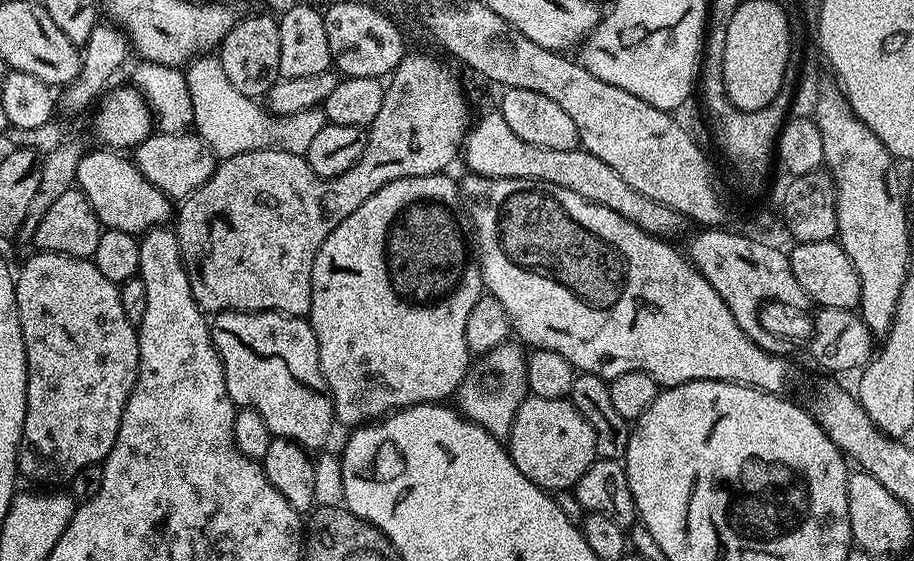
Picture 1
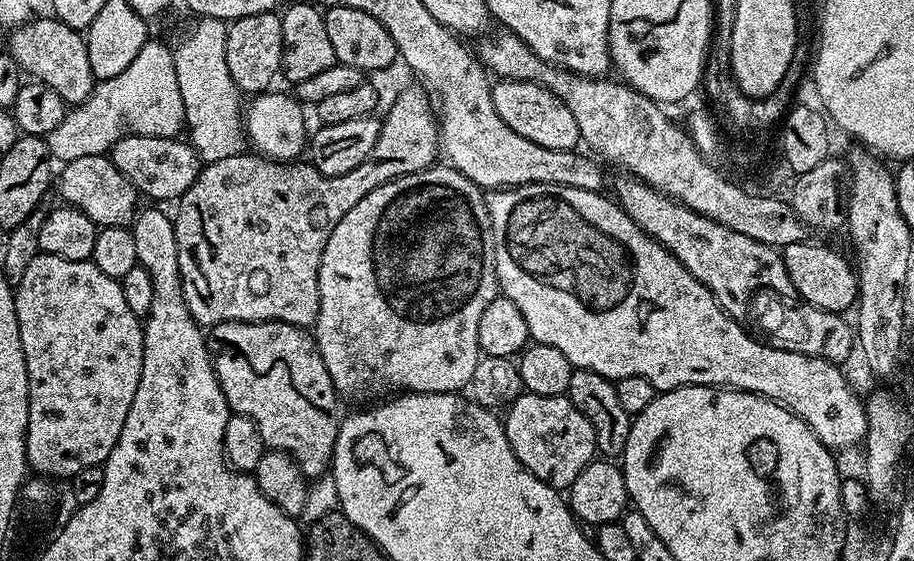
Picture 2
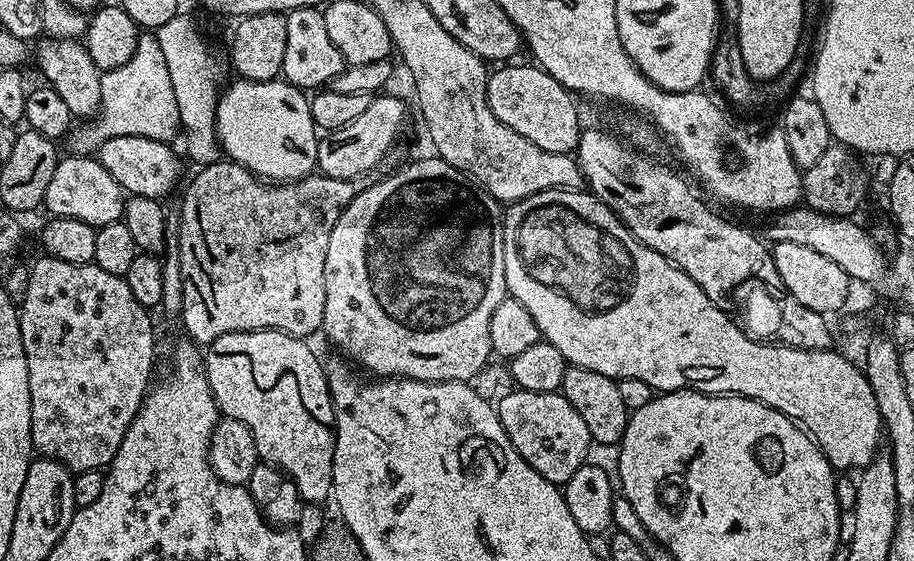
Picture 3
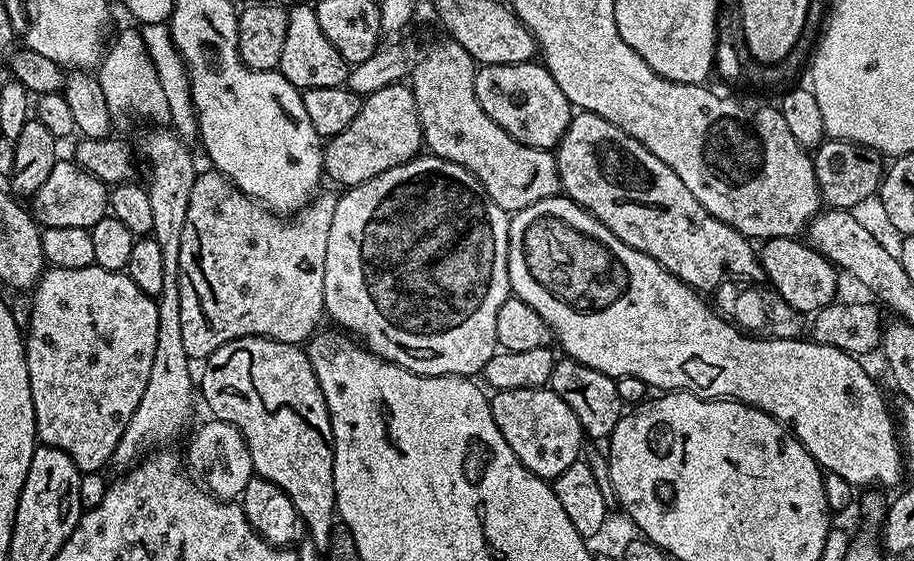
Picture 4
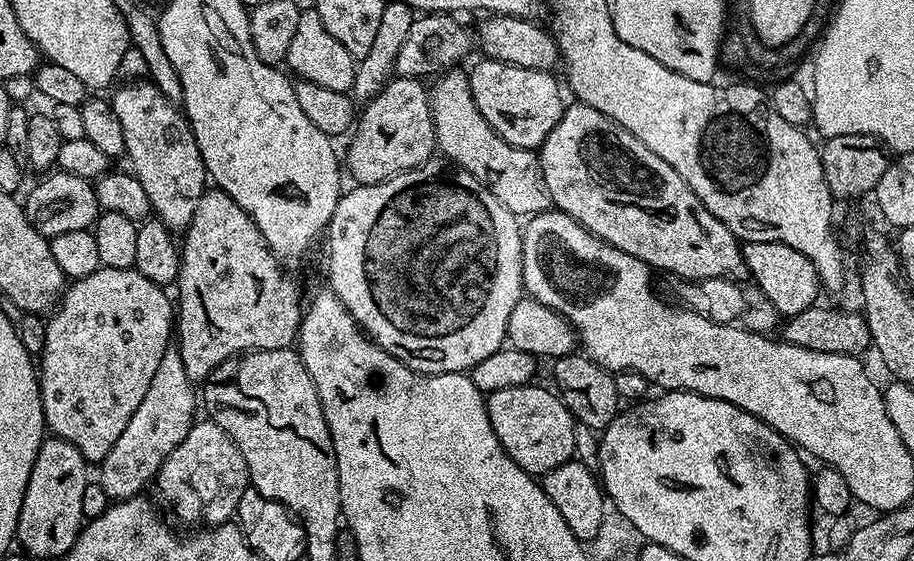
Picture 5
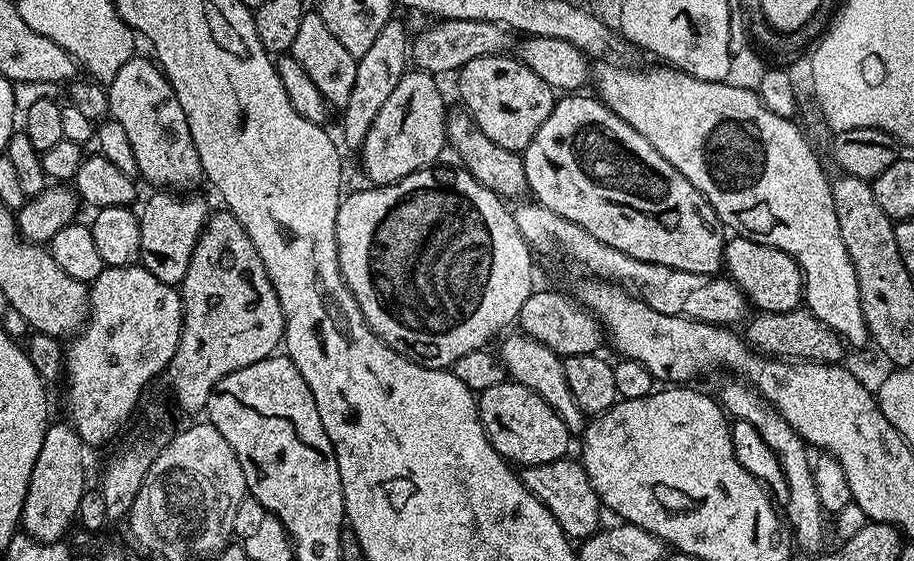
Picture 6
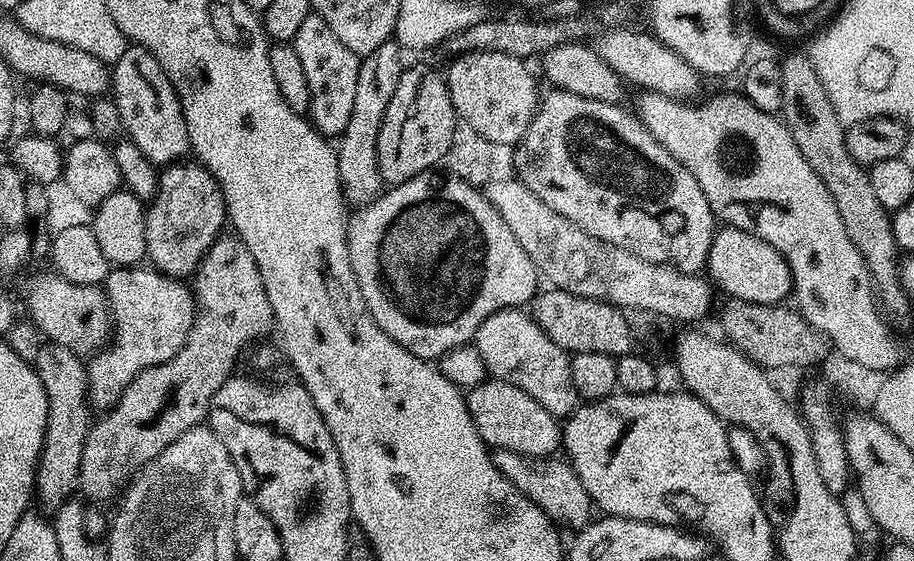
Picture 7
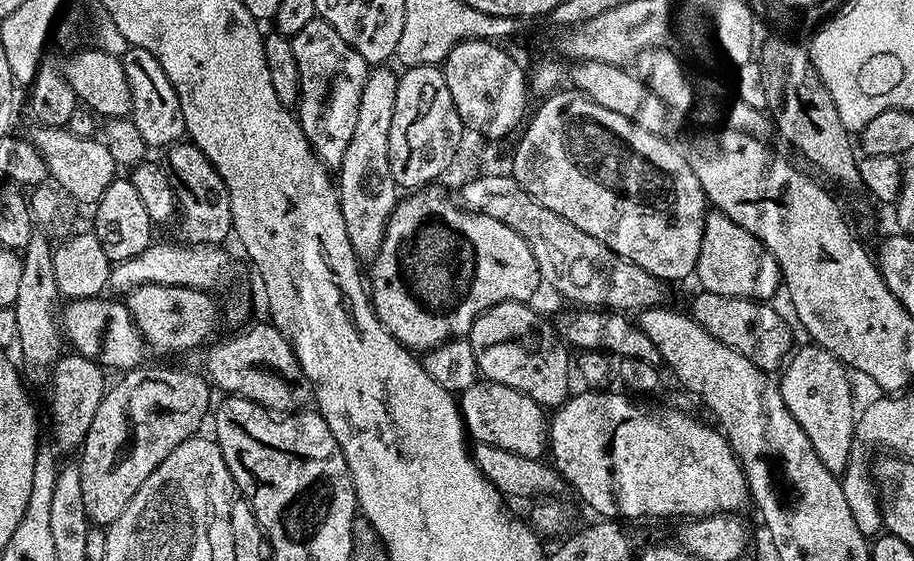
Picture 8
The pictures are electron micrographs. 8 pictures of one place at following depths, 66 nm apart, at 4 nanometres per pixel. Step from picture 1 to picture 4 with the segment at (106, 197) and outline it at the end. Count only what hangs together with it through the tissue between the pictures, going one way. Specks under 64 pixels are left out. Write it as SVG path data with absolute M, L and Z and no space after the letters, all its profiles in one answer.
M57 159L54 170L50 170L50 178L38 186L38 190L30 197L30 211L36 223L44 228L54 226L82 226L92 229L110 212L110 188L103 184L97 176L82 170L71 159Z

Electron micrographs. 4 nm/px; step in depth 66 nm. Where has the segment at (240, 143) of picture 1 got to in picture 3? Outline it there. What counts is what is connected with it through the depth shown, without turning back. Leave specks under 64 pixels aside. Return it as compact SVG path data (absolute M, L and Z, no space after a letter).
M184 14L170 18L165 25L155 29L154 33L162 46L171 85L174 86L184 148L196 166L214 164L222 152L216 139L216 101L222 91L220 64L216 61L215 54L208 49L203 34L196 29L195 22Z

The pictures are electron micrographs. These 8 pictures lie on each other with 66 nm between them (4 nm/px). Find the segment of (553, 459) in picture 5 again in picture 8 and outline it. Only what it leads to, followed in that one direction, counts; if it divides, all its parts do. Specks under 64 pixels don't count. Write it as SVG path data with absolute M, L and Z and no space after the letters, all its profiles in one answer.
M484 378L459 393L458 403L467 435L476 444L498 446L502 450L510 450L510 454L522 454L535 460L549 451L549 417L545 409L526 394Z

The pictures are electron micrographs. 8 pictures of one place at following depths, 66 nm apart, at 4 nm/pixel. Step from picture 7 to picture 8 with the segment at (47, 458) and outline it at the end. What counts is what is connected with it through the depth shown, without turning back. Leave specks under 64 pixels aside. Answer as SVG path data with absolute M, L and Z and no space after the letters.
M75 354L61 355L60 359L52 365L50 369L50 385L52 384L52 436L50 440L61 453L72 451L75 453L83 445L86 430L90 430L90 422L94 422L94 410L98 410L106 391L104 375L106 375L105 369L96 361Z

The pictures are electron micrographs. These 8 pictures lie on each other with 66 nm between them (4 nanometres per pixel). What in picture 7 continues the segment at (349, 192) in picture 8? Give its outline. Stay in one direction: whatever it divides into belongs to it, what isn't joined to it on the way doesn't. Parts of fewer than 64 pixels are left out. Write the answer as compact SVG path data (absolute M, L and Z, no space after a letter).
M396 42L378 46L374 54L363 57L358 70L358 87L354 93L354 111L346 124L344 135L339 137L336 157L340 187L344 189L344 199L352 206L367 206L377 200L386 185L378 166L378 130L382 130L382 118L386 118L386 108L394 90L398 90L400 76L405 70L405 61L400 61L402 49Z

